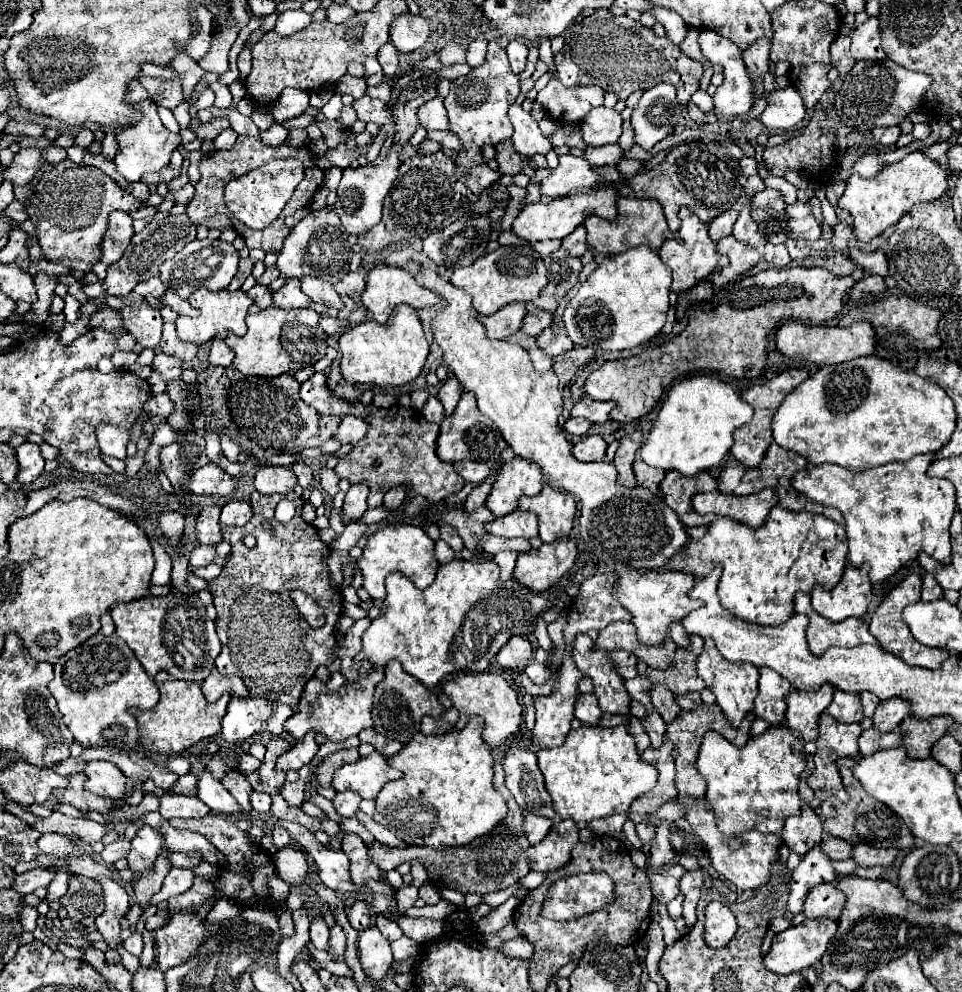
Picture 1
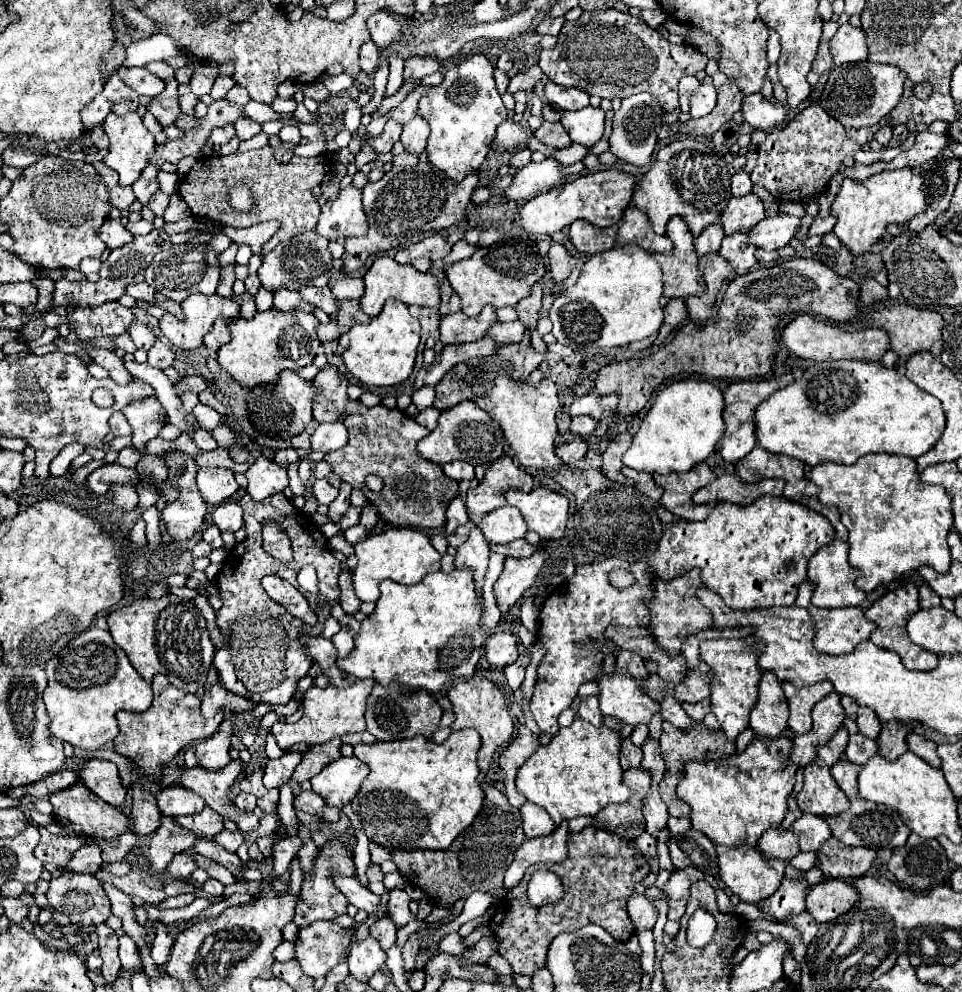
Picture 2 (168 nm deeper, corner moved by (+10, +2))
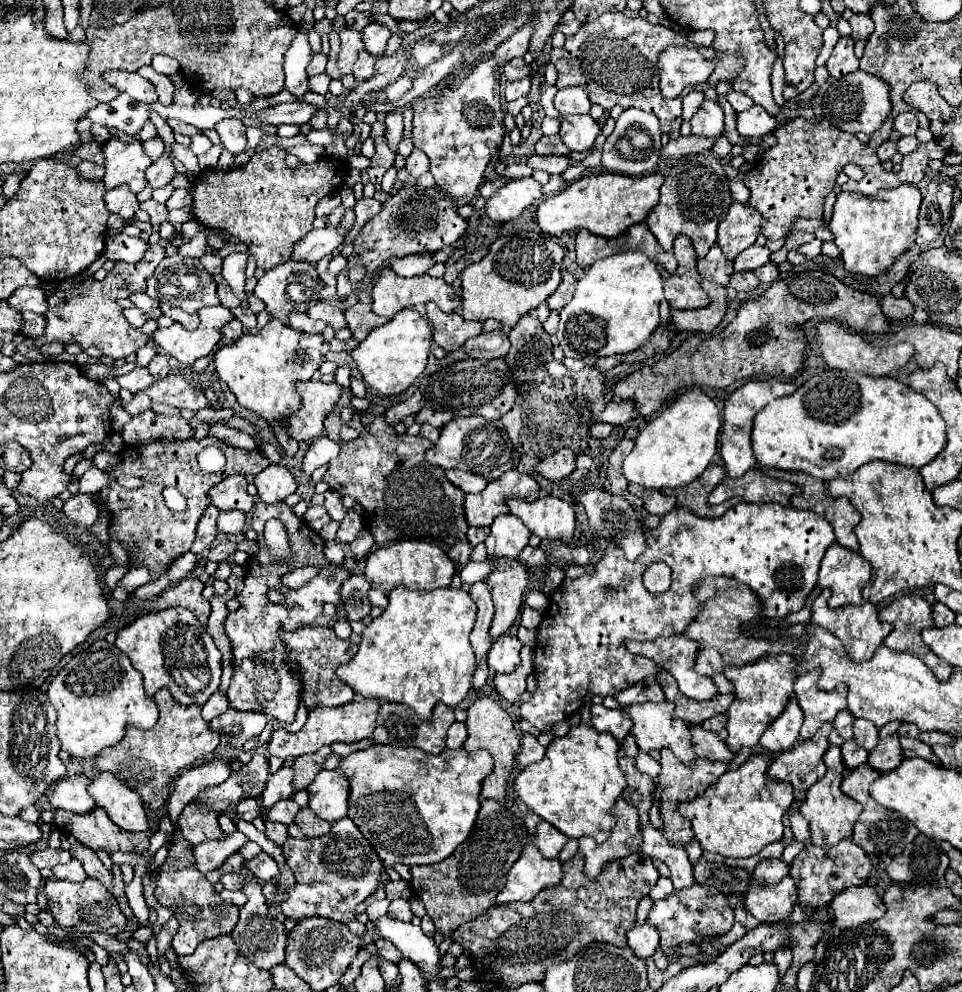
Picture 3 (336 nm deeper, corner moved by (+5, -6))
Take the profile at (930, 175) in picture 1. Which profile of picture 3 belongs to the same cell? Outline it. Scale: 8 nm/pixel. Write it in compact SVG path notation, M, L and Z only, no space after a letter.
M901 184L897 188L879 190L875 196L859 192L841 192L837 196L833 218L829 228L835 236L835 244L841 250L845 270L865 276L877 276L885 272L897 256L915 244L917 216L921 204L921 192L913 184Z

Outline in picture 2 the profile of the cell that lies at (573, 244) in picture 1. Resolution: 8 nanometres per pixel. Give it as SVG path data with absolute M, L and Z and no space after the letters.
M552 244L548 252L548 260L550 260L550 274L554 284L564 282L570 276L572 268L576 266L576 258L572 258L562 244Z

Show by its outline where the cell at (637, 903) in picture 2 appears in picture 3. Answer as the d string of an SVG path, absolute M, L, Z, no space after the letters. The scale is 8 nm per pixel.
M643 922L643 924L635 924L635 928L627 932L627 940L635 956L649 958L655 954L655 948L659 944L659 932L649 922Z

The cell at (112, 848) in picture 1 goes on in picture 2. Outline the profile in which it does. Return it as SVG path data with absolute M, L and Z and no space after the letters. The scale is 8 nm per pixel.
M98 844L82 846L74 852L72 860L64 866L70 872L84 872L84 874L96 874L102 866L102 848Z

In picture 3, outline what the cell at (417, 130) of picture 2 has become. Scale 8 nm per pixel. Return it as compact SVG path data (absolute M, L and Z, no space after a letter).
M413 150L409 156L407 156L407 172L411 174L411 176L415 176L415 178L419 178L421 174L425 174L427 170L429 170L429 160L427 160L427 156L425 156L425 152L421 152L421 150Z

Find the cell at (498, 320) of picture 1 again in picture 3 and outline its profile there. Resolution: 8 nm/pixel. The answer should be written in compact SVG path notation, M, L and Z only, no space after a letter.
M427 304L427 314L433 322L433 340L445 352L459 350L469 338L475 338L483 332L483 322L465 322L461 314L445 314L435 304Z

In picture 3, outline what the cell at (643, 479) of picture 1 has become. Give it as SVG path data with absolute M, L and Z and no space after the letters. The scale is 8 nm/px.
M629 484L629 492L643 498L647 512L657 514L657 516L665 516L667 512L673 510L675 506L675 496L665 496L659 490L649 490L649 488L641 488L639 484Z

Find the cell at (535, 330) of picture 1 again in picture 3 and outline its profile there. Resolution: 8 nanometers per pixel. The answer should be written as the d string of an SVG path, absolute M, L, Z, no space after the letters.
M487 332L487 334L481 334L477 338L471 338L463 344L463 350L477 358L477 360L493 360L493 358L505 358L507 352L509 352L511 344L509 344L509 338L505 332Z

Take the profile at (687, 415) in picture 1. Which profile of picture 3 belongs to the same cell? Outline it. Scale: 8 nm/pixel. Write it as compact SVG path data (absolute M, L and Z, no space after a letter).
M699 388L685 390L635 438L633 452L623 460L623 474L629 482L651 490L679 488L701 476L717 452L721 414L715 402Z

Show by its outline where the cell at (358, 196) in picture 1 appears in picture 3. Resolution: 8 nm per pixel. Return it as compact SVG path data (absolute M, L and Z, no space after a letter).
M315 228L311 230L303 240L297 242L297 248L293 250L293 260L307 260L311 264L317 264L323 256L331 254L337 246L345 242L347 234L339 232L337 228Z

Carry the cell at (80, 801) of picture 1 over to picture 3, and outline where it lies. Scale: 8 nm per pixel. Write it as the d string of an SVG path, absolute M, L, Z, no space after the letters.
M99 806L85 814L57 808L54 823L63 833L74 836L91 850L145 852L149 848L149 836L145 832L125 832L123 828L117 828Z

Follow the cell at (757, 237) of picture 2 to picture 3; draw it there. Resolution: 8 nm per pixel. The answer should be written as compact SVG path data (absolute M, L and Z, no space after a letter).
M753 244L749 248L745 248L735 260L735 270L755 270L763 264L767 264L771 260L771 250L767 246L759 246L759 244Z

